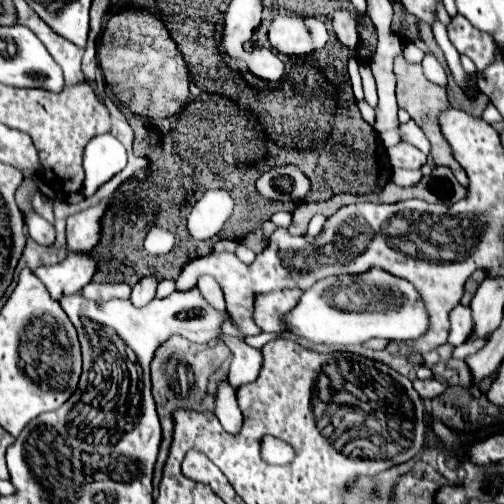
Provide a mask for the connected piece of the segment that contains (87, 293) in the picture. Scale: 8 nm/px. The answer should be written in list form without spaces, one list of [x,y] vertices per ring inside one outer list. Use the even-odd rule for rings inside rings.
[[[89,282],[83,290],[81,290],[83,298],[95,302],[95,304],[103,304],[111,298],[123,298],[127,300],[131,294],[131,288],[127,284],[95,284]]]

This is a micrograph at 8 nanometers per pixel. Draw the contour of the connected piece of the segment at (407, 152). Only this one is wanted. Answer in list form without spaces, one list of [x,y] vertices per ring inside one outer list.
[[[399,142],[397,146],[389,148],[387,156],[393,168],[409,168],[409,170],[421,168],[427,160],[427,156],[409,142]]]

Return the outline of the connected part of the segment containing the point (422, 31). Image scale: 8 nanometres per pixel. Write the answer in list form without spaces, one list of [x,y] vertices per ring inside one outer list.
[[[417,22],[417,28],[419,28],[419,38],[427,44],[427,48],[433,52],[433,56],[441,62],[441,66],[447,69],[447,62],[441,48],[439,48],[433,32],[431,32],[431,27],[428,24],[423,24],[423,22]]]

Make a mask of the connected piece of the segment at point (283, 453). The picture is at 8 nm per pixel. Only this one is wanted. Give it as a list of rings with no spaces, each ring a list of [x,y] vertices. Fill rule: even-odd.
[[[265,436],[263,444],[261,444],[261,456],[263,456],[263,460],[267,464],[285,466],[293,462],[295,450],[287,442],[283,442],[283,440],[275,438],[275,436]]]

